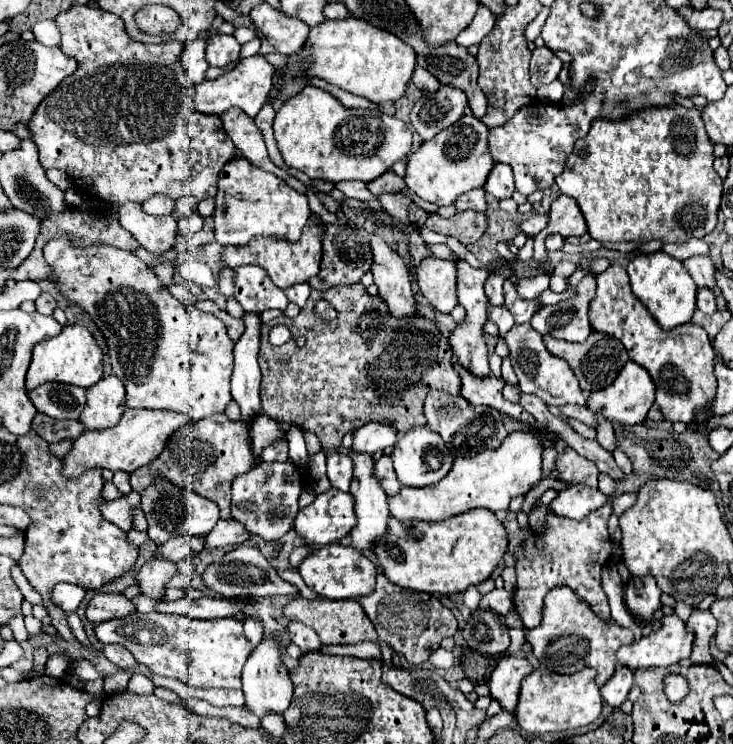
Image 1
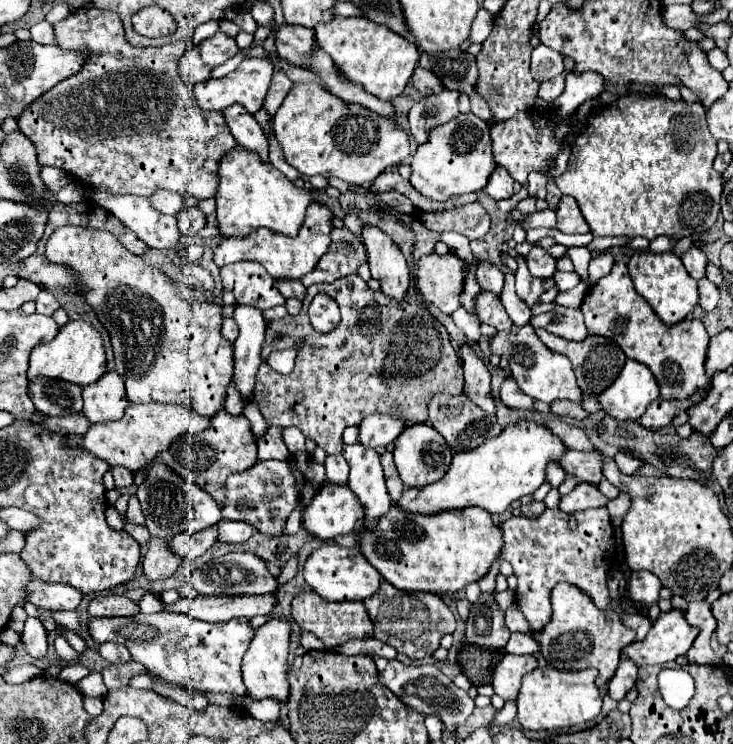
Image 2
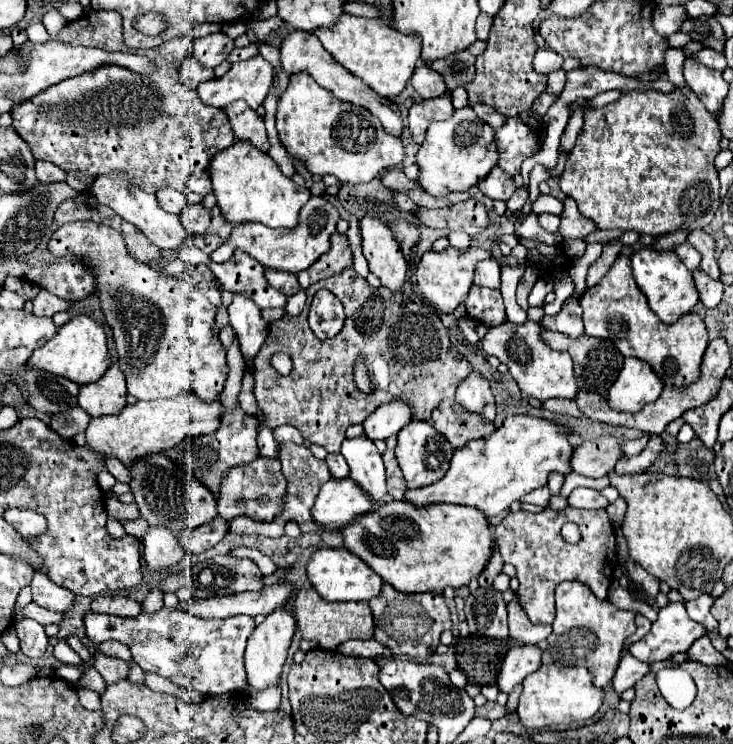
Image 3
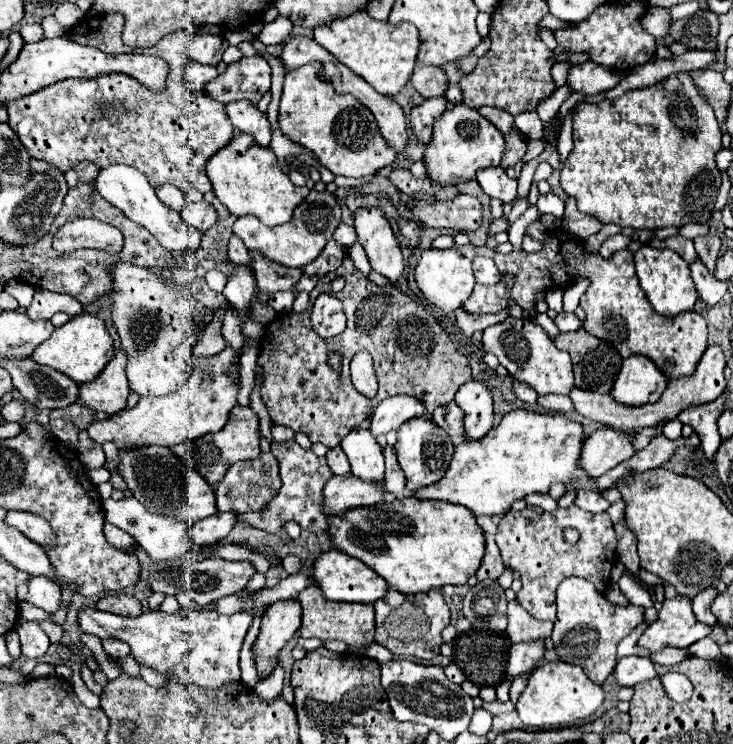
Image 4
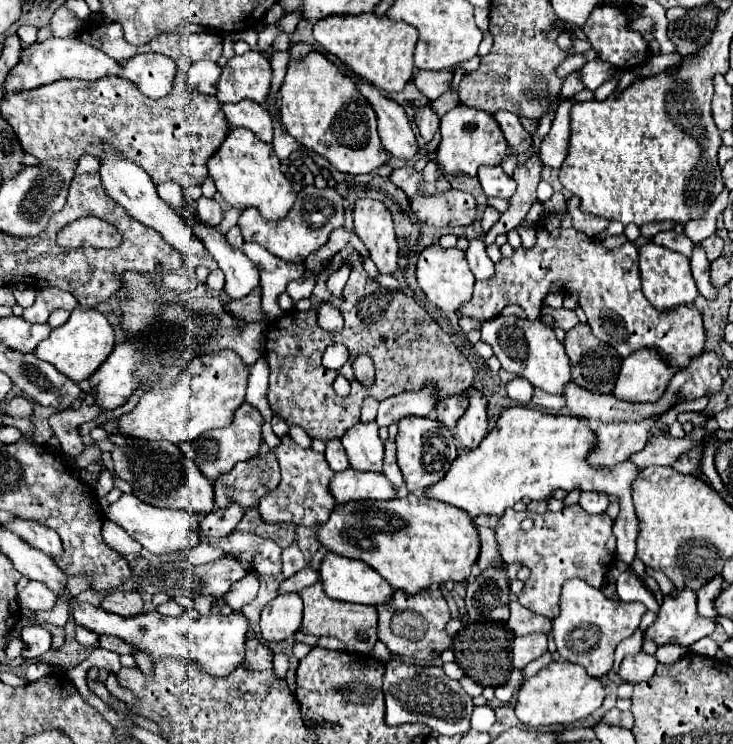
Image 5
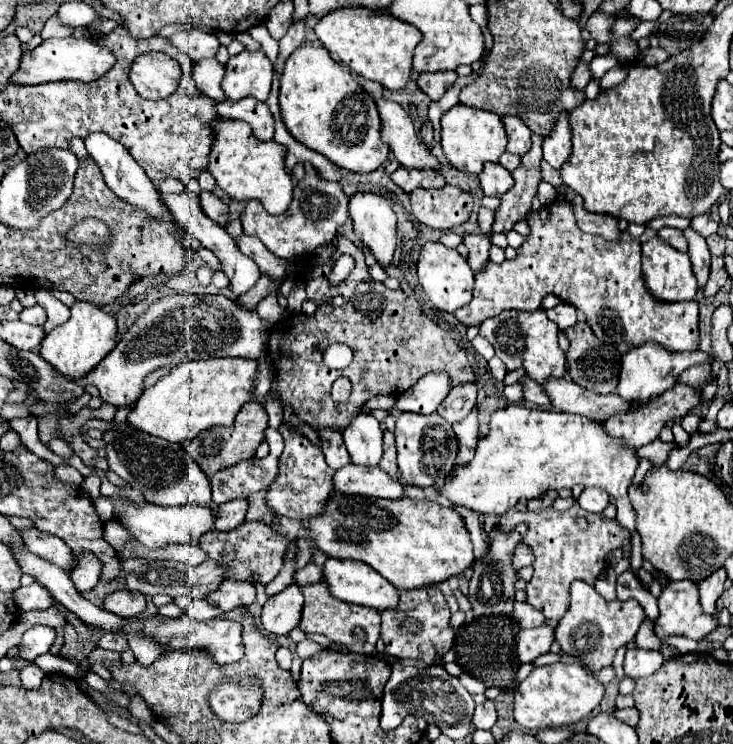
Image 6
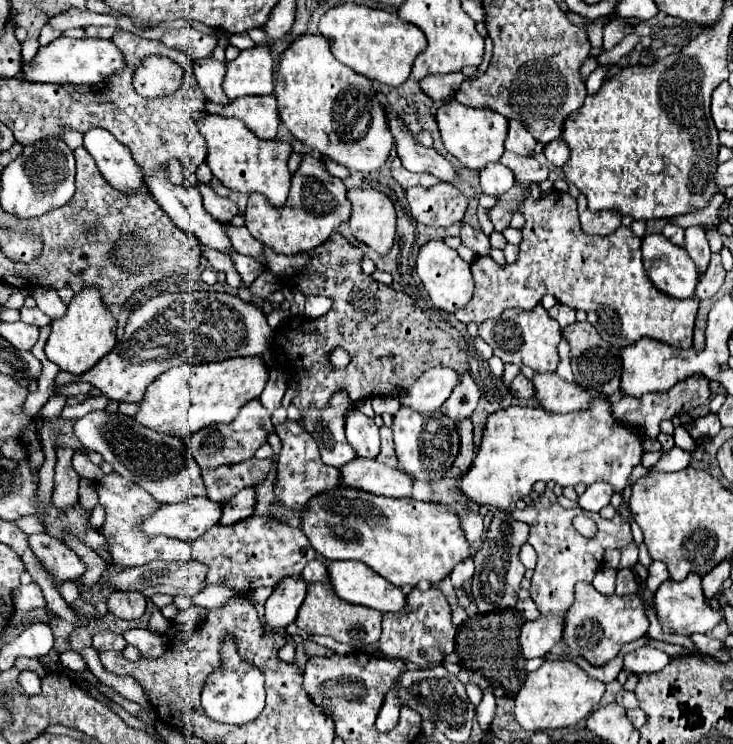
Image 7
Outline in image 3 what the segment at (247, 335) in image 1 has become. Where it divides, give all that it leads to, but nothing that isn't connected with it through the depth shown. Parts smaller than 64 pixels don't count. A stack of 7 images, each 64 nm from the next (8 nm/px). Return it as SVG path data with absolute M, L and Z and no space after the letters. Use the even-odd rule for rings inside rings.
M234 296L232 304L228 306L228 312L230 326L238 334L244 360L252 362L266 340L268 324L262 320L260 308L252 300L246 300L246 296Z

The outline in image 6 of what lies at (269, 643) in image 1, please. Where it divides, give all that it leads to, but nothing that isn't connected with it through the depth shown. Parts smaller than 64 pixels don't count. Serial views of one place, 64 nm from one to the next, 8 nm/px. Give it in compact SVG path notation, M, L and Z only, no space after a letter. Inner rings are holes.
M290 584L280 594L268 598L262 608L262 626L268 634L288 634L298 626L302 614L302 588L298 584Z

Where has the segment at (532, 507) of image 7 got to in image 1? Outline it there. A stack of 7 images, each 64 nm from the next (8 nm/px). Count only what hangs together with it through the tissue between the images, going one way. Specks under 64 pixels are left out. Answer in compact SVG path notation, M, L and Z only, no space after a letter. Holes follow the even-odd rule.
M604 504L602 508L590 512L586 520L566 520L562 516L554 516L554 512L548 512L546 524L540 532L534 532L528 526L508 534L506 552L514 556L518 576L514 606L524 622L524 628L536 628L542 622L544 596L560 584L570 586L582 600L592 606L592 610L602 620L610 618L610 608L606 604L606 594L602 588L602 568L608 556L612 556L612 542L608 536L610 512L610 504Z

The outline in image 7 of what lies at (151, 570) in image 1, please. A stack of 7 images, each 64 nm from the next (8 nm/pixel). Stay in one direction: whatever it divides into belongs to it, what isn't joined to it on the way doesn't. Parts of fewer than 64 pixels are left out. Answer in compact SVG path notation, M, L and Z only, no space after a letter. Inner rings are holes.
M196 496L180 504L158 508L150 518L144 520L142 530L148 536L170 536L184 542L194 542L208 528L218 524L222 514L222 502L212 502L206 496Z

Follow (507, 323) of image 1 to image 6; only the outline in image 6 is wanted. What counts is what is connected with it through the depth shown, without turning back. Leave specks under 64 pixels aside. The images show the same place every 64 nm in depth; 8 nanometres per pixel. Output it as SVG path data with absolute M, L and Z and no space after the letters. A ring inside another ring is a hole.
M554 200L540 210L526 214L530 234L518 248L514 260L502 264L486 262L486 268L476 274L474 298L454 316L466 326L480 326L486 318L514 308L534 312L544 296L554 294L562 302L582 310L594 334L608 344L614 344L622 354L644 342L658 342L666 350L698 350L698 304L662 304L646 292L640 266L640 242L628 230L620 232L618 240L584 234L576 226L576 216L568 200Z

